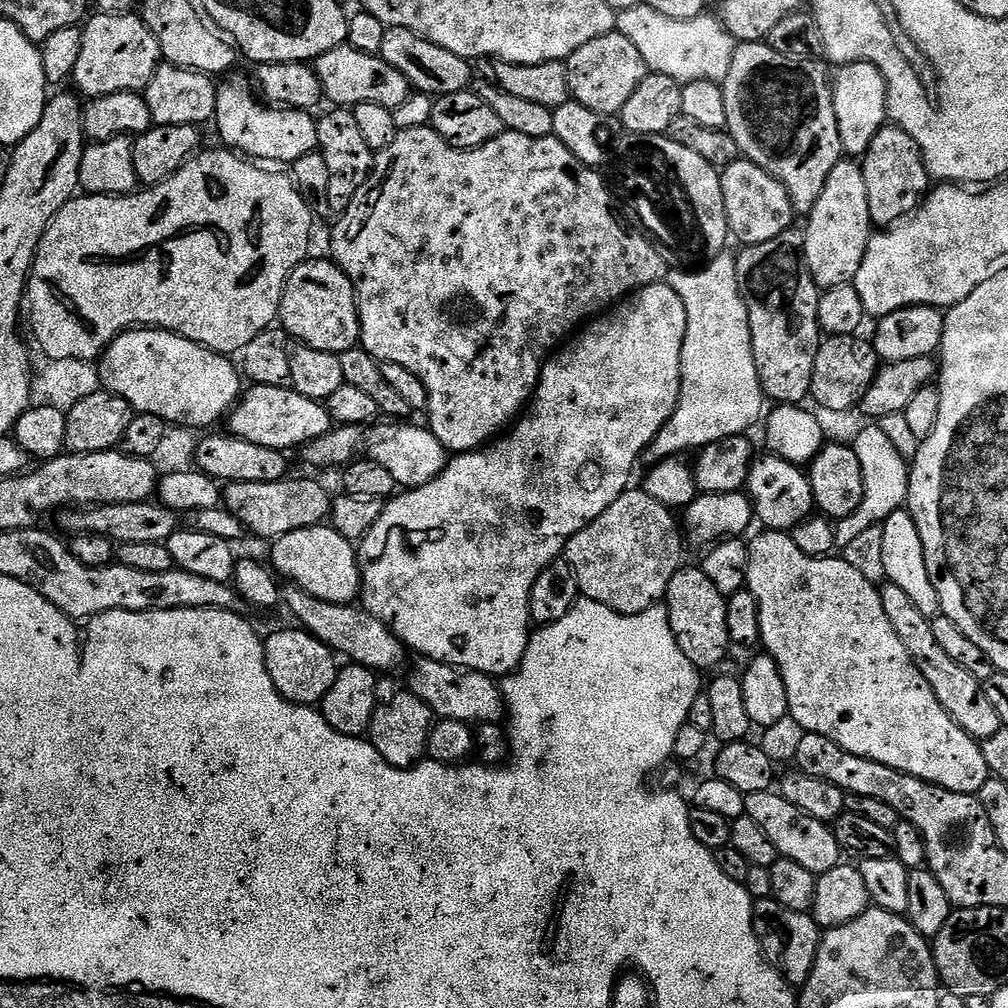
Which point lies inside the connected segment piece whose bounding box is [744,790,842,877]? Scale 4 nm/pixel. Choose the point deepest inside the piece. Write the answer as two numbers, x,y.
798,838

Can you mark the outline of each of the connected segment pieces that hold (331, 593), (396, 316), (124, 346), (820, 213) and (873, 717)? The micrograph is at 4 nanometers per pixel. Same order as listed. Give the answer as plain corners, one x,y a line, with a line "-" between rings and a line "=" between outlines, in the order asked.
316,524
312,528
290,530
290,534
282,534
271,541
273,569
289,585
303,590
306,594
314,594
314,598
322,598
322,602
335,604
352,604
361,595
360,561
353,541
342,538
338,530
324,524
=
431,126
408,128
405,132
404,129
397,131
394,142
390,142
386,150
375,153
367,182
361,186
358,194
354,194
350,206
337,219
340,221
332,232
330,256
350,278
356,291
360,344
381,364
406,366
406,370
410,370
410,374
417,376
422,386
426,386
427,427
432,429
434,438
442,442
449,454
475,452
497,439
531,401
544,362
553,355
554,350
559,349
585,322
599,317
637,288
659,284
667,277
670,265
652,245
651,239
644,234
631,236
624,232
612,209
612,196
600,175
597,169
578,162
578,158
574,158
574,154
570,154
570,150
566,150
566,146
562,146
562,142
558,142
553,135
526,138
526,134
505,130
498,138
477,148
455,148
453,144
447,144
=
141,326
121,332
116,341
104,350
98,361
100,380
114,396
121,396
137,413
145,412
162,418
169,425
181,424
184,428
208,428
225,419
236,407
241,395
242,376
237,365
227,355
212,352
200,344
182,338
176,332
=
841,158
834,170
830,170
830,178
826,178
826,186
806,220
808,225
802,228
804,265
810,270
816,287
823,290
853,283
874,231
864,169
855,159
=
761,531
761,536
756,536
748,544
748,582
747,591
754,594
758,602
758,626
760,627
760,644
767,655
774,658
780,667
782,682
786,682
786,698
788,699
788,715
793,716
805,732
822,734
822,738
830,738
842,750
850,750
850,754
858,754
862,758
870,758
874,762
882,762
882,766
890,766
899,772
910,774
919,780
937,784
951,792
966,792
978,794
982,786
990,779
988,763
984,757
983,747
946,714
946,710
938,702
934,690
930,690
930,682
922,678
918,666
910,658
906,646
902,646
902,638
894,634
894,626
890,626
890,618
886,618
886,610
882,610
880,588
867,581
849,562
843,558
821,558
807,556
794,546
791,535
787,532

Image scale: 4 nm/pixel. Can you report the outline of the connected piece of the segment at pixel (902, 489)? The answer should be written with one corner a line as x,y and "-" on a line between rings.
903,412
879,417
878,424
880,428
869,426
864,429
854,443
858,462
862,465
862,503
858,505
858,510
854,510
854,514
835,521
836,546
840,550
870,527
883,525
890,514
901,511
908,502
910,464
906,458
916,455
921,440
914,438
914,430
907,424

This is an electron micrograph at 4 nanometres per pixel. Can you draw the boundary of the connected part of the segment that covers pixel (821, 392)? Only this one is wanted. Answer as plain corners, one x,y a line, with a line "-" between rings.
859,335
825,337
820,343
818,354
815,355
811,401
828,410
855,409
879,369
880,361
869,339
864,340

